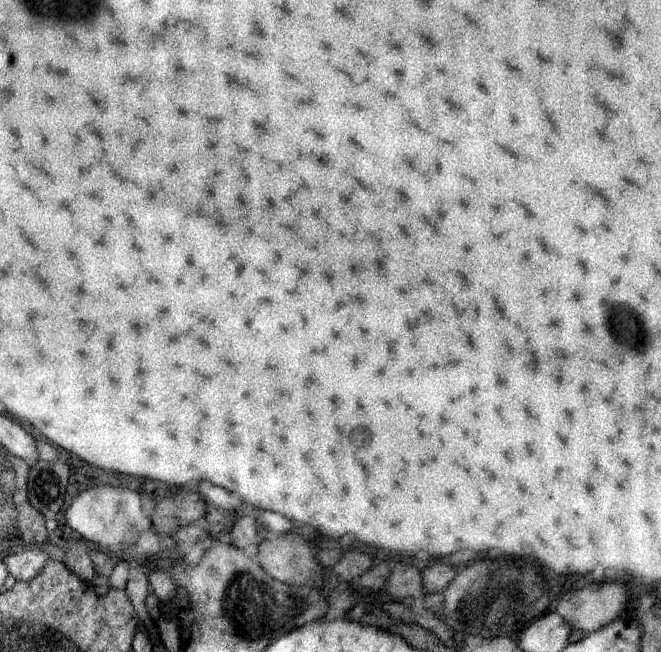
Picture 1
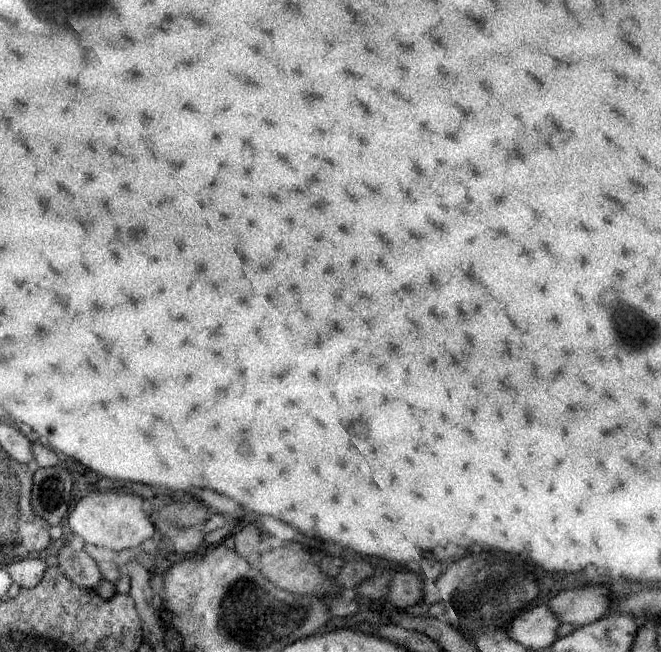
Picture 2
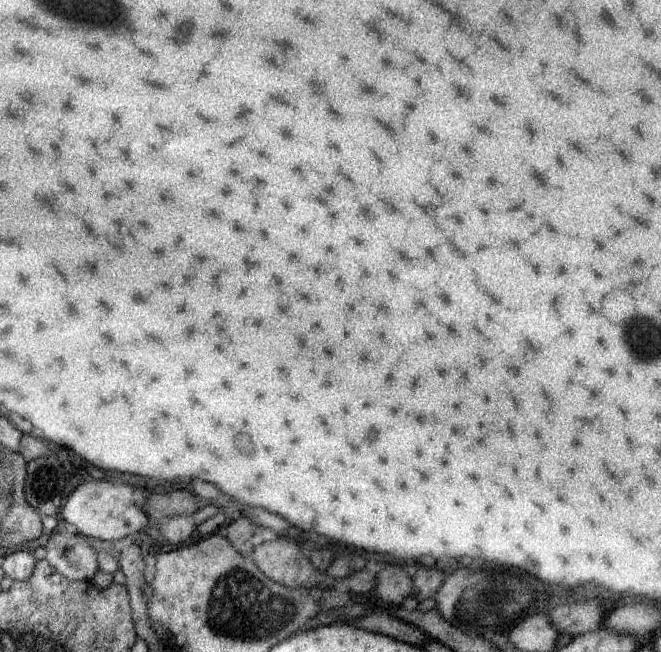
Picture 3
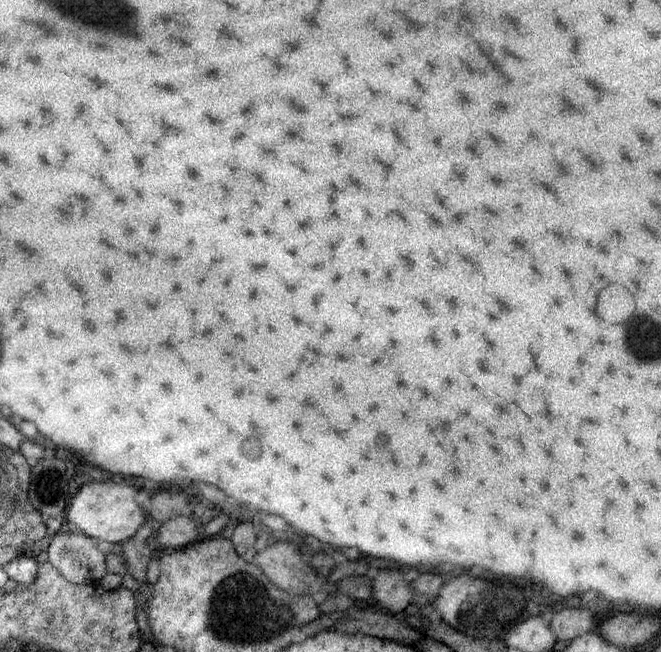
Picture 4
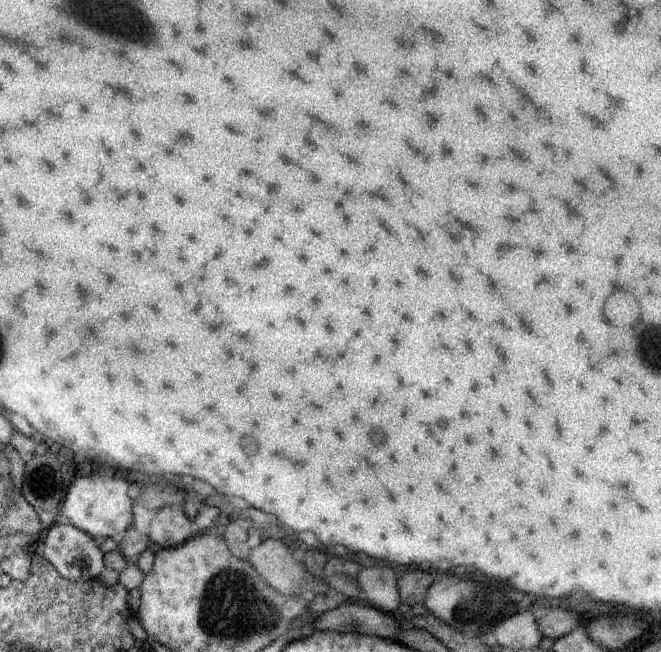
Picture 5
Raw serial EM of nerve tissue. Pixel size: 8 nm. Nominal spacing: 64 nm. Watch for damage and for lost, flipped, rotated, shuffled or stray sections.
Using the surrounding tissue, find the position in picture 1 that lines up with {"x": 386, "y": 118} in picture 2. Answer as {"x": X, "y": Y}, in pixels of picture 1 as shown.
{"x": 391, "y": 126}

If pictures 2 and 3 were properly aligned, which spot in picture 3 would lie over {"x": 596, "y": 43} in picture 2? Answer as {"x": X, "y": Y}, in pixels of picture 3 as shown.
{"x": 601, "y": 51}

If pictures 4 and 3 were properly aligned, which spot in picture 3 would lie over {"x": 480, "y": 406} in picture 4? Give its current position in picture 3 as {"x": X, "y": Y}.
{"x": 475, "y": 402}

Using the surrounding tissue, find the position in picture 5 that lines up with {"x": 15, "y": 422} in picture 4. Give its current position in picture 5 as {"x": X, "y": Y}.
{"x": 10, "y": 418}

